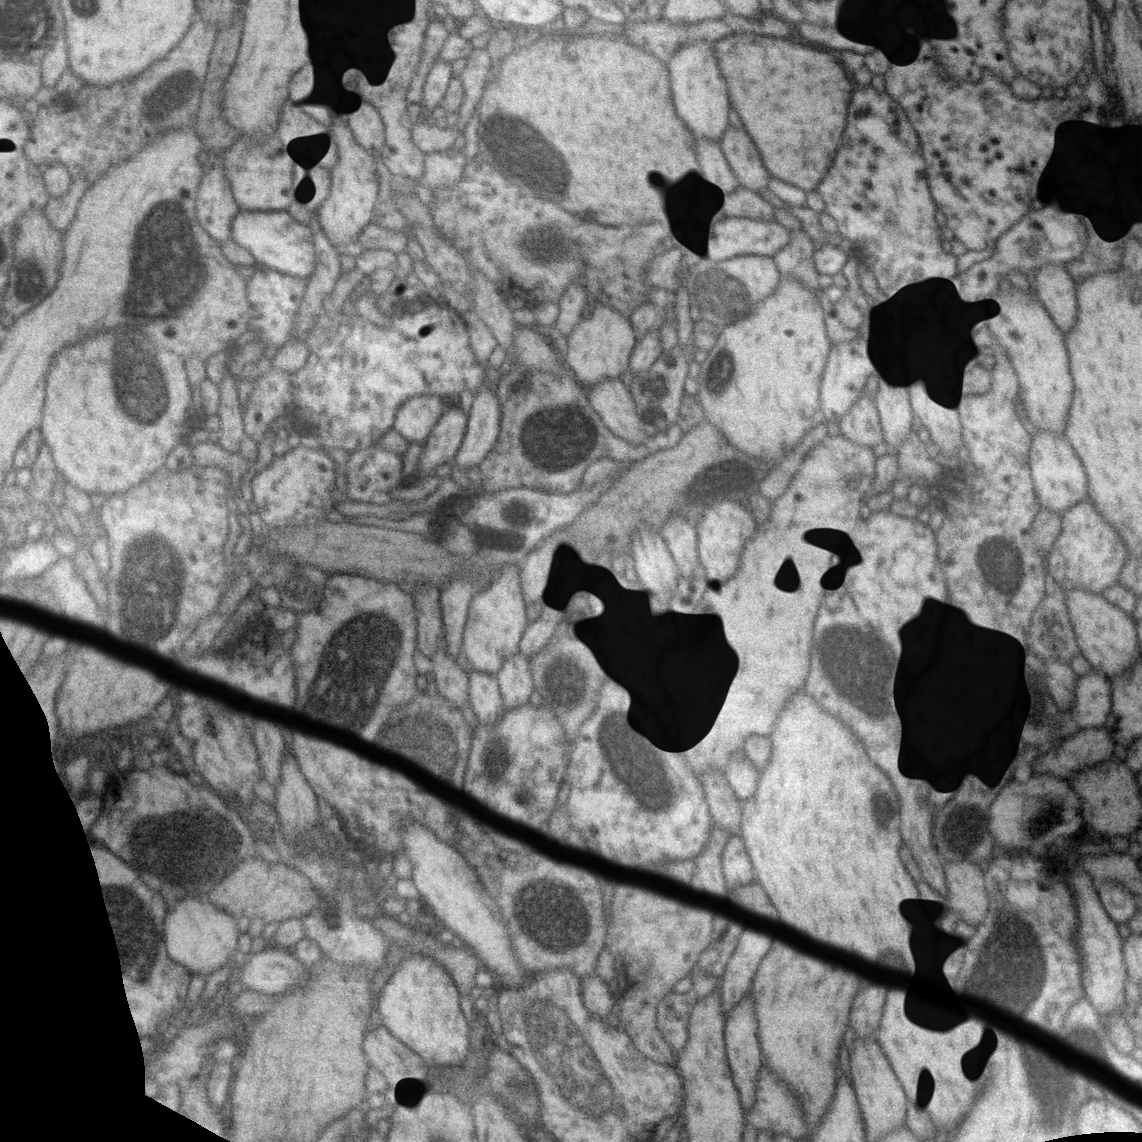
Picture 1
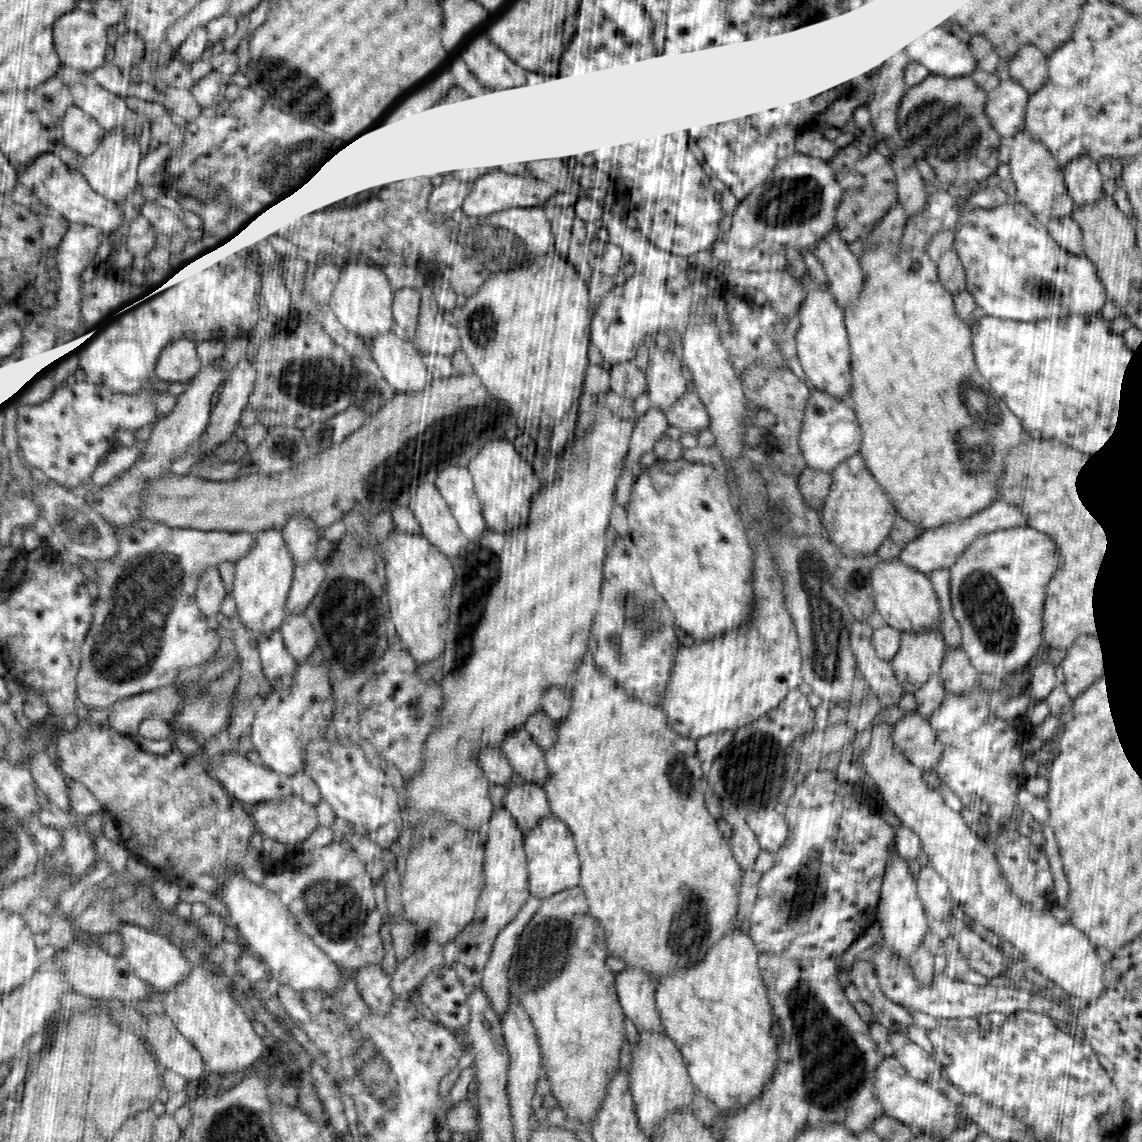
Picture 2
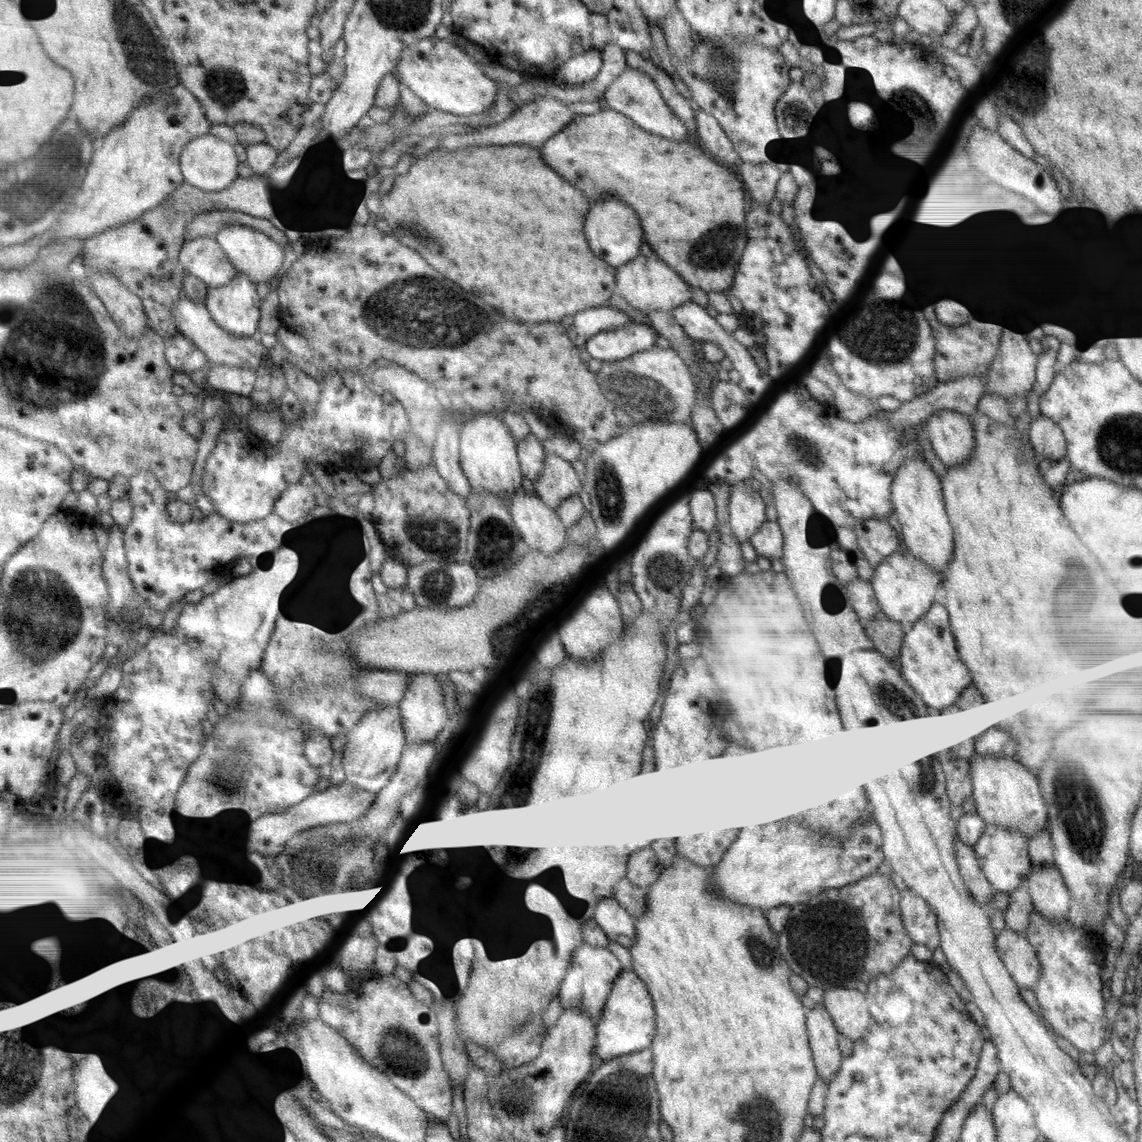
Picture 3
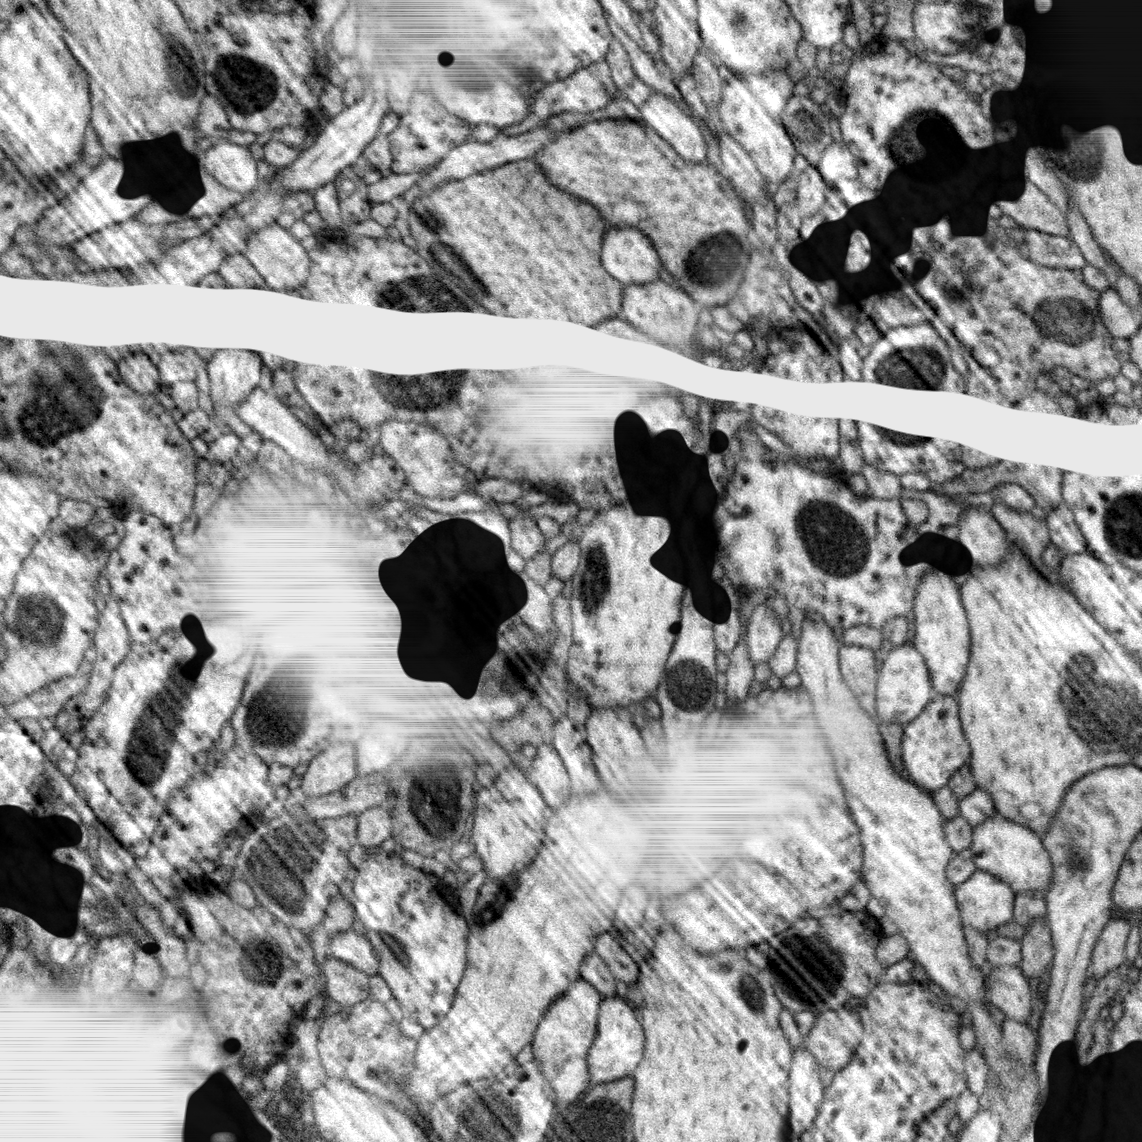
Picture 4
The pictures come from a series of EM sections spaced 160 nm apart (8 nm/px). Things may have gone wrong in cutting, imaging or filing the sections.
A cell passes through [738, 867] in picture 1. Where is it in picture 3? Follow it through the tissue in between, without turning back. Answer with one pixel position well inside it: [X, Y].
[588, 984]

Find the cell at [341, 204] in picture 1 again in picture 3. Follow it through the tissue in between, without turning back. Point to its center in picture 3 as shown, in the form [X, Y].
[236, 307]

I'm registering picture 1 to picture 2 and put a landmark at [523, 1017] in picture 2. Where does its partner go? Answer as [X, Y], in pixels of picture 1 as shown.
[745, 1059]

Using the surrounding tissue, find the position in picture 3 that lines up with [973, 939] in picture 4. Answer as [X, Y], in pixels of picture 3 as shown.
[987, 913]

